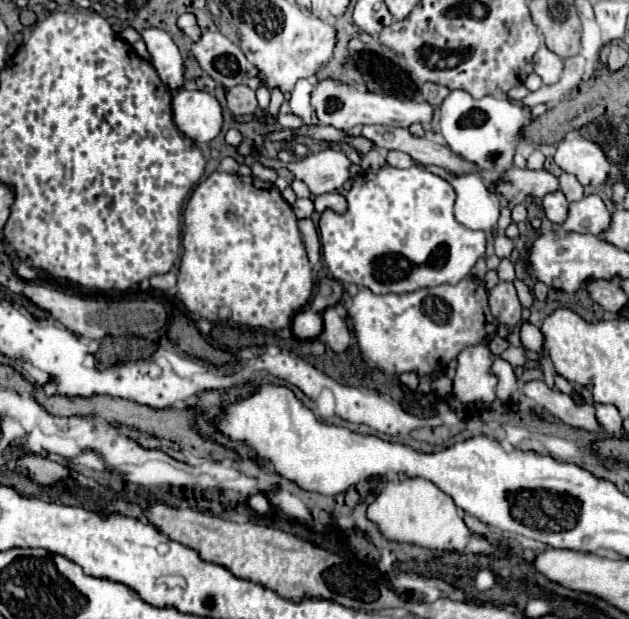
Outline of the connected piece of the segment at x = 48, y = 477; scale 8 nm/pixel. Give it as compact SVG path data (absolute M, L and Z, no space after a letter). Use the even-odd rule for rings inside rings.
M27 453L27 455L21 455L19 463L21 467L27 467L27 473L33 481L41 483L41 485L53 485L57 479L61 477L67 477L67 467L57 463L57 461L51 461L51 459L45 459L37 453Z

